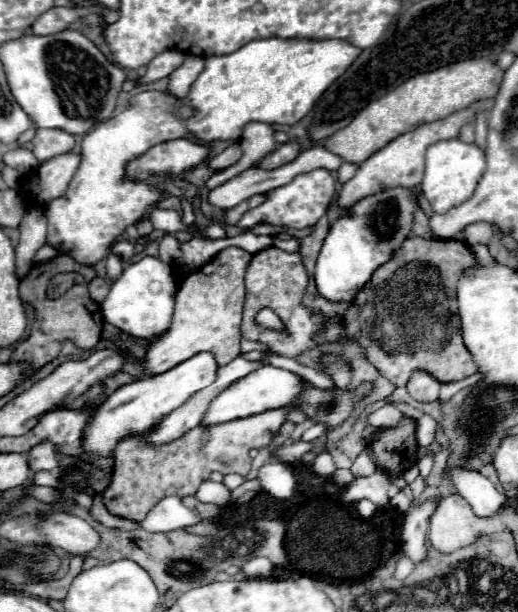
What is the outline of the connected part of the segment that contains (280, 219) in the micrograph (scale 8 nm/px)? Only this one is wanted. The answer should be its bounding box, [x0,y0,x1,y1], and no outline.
[237,169,335,229]

